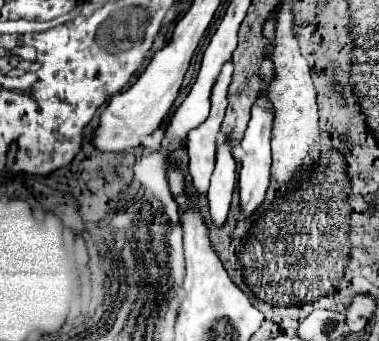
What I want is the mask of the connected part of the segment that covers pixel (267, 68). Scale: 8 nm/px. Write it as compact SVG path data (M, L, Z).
M266 49L266 59L262 61L262 67L260 67L260 77L262 77L266 83L270 83L270 81L274 79L274 75L276 75L276 67L274 67L274 63L272 63L270 49Z

